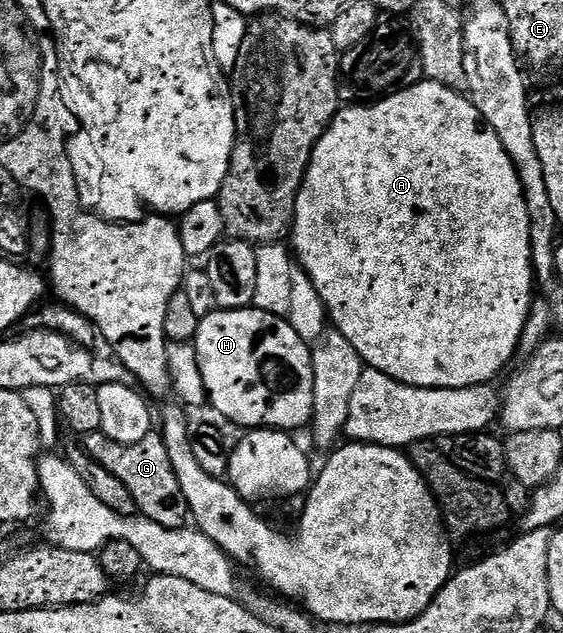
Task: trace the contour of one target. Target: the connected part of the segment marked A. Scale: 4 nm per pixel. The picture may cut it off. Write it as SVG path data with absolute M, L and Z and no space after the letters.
M422 80L417 86L411 86L397 94L391 94L389 98L382 98L371 104L352 104L341 109L336 119L328 126L328 131L322 136L322 140L318 140L318 144L312 153L312 159L308 165L300 195L296 198L296 218L292 222L290 246L294 251L295 261L308 273L314 288L318 288L318 296L322 296L322 304L328 310L331 325L342 336L346 336L346 340L350 340L350 344L354 344L354 348L360 354L365 367L378 372L386 372L386 376L390 376L402 384L410 384L418 388L430 388L431 390L457 390L458 388L470 388L471 386L482 386L491 383L496 380L492 378L498 377L507 368L508 361L514 356L517 357L520 349L520 337L534 301L534 295L532 295L532 290L534 294L534 271L532 268L532 241L530 240L530 212L526 212L526 196L522 192L518 172L514 168L510 156L506 156L506 148L502 148L502 140L498 140L498 136L494 136L494 128L490 128L490 124L484 122L484 118L478 112L476 105L465 97L461 91L452 90L448 86L443 86L437 82Z

